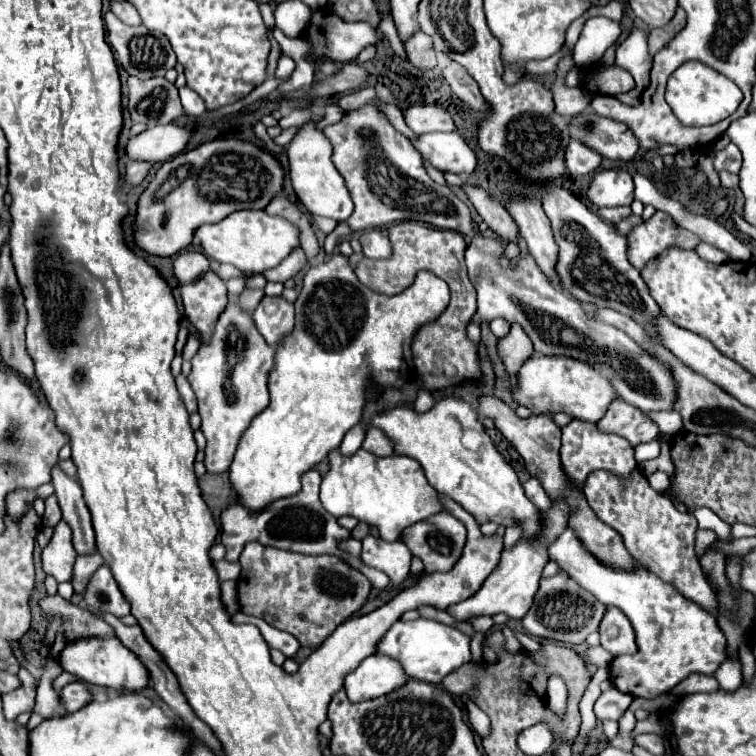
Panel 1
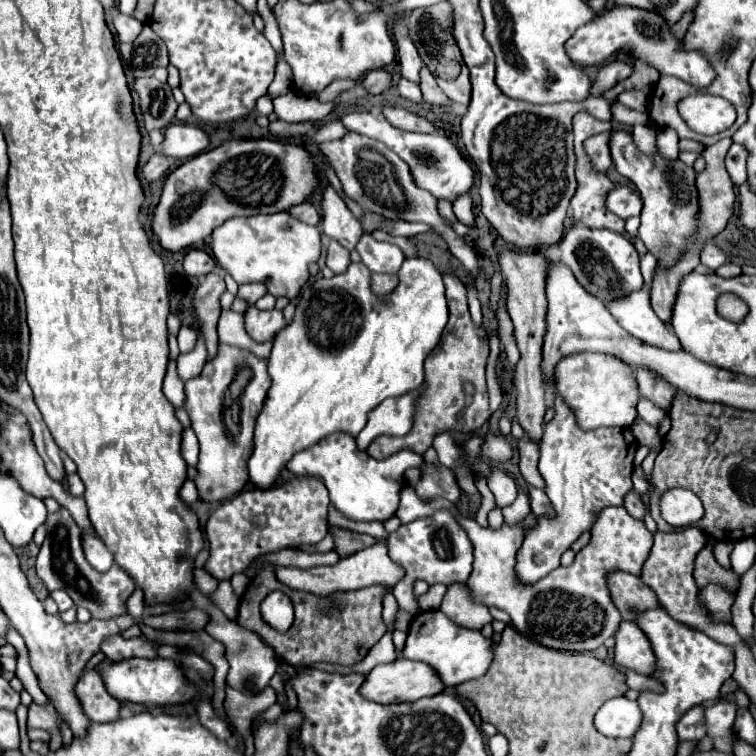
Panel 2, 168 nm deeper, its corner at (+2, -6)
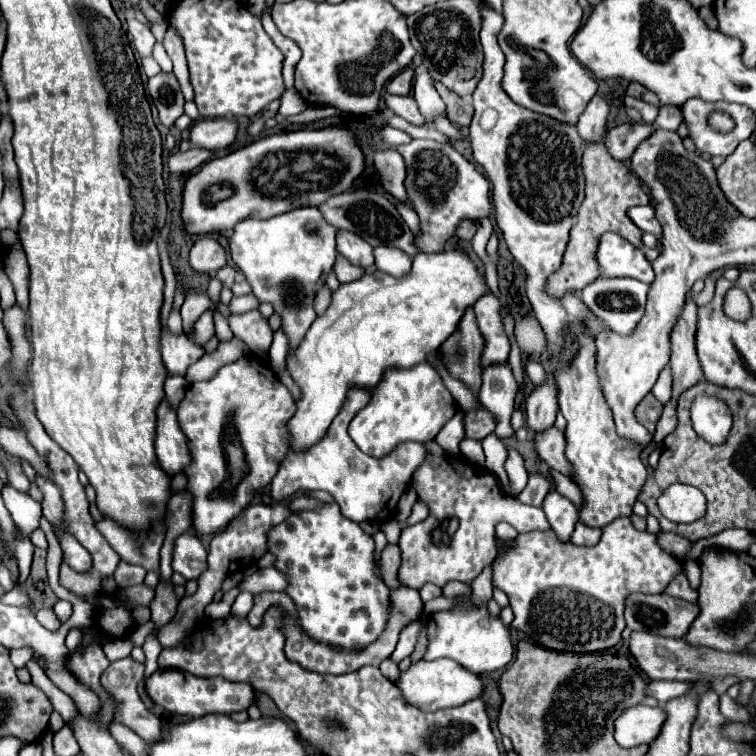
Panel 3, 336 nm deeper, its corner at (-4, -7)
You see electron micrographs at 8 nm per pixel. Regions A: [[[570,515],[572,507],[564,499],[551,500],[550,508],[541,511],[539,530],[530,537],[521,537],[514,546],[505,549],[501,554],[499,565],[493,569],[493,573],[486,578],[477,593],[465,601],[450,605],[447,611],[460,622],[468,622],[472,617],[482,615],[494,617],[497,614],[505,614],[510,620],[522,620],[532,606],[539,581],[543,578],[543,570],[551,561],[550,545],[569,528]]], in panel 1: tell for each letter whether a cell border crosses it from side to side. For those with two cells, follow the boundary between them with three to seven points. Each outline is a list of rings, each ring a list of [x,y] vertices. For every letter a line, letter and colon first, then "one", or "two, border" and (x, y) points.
A: one

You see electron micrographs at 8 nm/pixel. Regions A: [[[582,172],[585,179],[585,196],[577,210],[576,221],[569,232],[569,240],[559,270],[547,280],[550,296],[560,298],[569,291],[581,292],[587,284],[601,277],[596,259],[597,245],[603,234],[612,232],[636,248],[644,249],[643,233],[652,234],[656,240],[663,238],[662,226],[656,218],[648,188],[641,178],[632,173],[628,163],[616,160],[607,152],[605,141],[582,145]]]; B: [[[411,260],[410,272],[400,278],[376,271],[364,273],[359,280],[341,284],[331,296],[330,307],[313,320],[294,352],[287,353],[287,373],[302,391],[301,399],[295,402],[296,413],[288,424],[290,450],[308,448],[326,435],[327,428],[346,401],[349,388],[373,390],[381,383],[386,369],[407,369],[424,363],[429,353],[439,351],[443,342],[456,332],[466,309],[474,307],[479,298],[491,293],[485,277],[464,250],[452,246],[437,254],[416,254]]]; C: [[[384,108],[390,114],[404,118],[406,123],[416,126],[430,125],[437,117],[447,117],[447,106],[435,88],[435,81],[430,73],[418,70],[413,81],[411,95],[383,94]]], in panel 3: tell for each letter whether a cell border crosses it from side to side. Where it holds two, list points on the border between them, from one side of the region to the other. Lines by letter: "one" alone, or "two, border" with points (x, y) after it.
A: two, border (651, 204), (635, 205), (627, 210), (628, 217), (642, 233)
B: one
C: two, border (412, 94), (418, 109), (425, 123)

